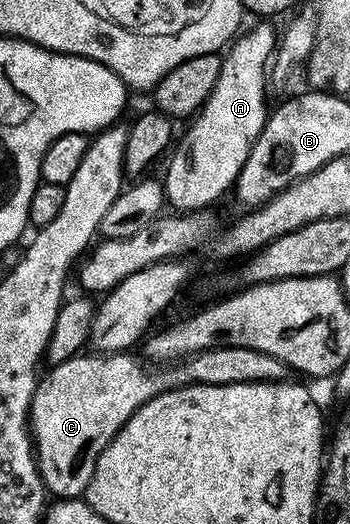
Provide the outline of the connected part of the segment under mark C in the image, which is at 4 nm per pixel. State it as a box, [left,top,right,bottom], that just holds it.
[30,347,288,499]

